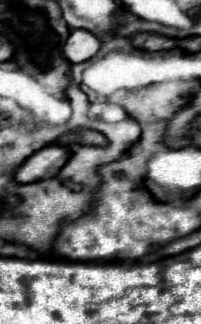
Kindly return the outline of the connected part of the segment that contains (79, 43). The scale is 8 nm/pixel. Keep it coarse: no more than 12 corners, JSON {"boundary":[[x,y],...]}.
{"boundary":[[70,30],[62,56],[72,64],[92,58],[100,42],[88,30]]}

